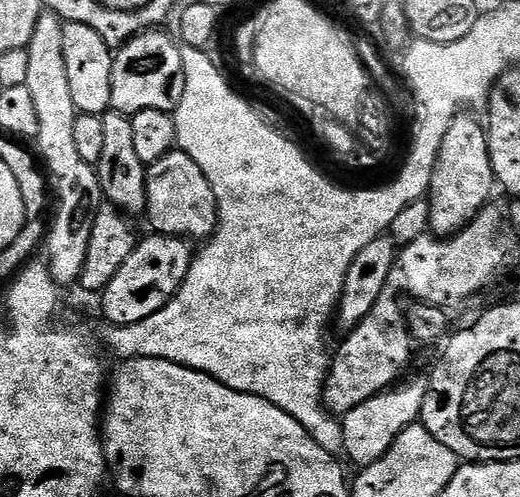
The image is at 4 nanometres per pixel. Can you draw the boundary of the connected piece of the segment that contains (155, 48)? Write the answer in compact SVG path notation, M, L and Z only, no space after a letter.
M159 28L144 30L114 51L111 73L112 110L130 116L149 108L157 108L157 112L170 114L181 104L181 96L185 92L185 72L181 64L180 43L163 32Z

